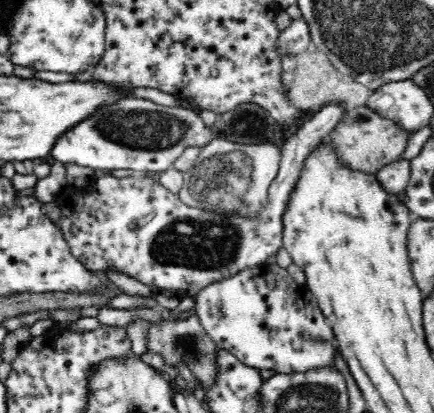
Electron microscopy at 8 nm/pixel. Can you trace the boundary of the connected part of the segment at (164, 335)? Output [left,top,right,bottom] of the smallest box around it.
[148,315,219,389]

